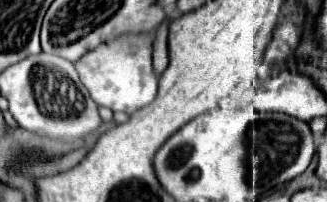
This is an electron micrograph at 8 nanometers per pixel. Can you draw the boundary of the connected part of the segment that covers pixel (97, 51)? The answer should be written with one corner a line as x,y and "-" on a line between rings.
123,34
89,50
75,62
83,86
99,106
107,106
113,112
119,110
131,114
153,102
157,94
157,76
151,64
153,40
153,34

